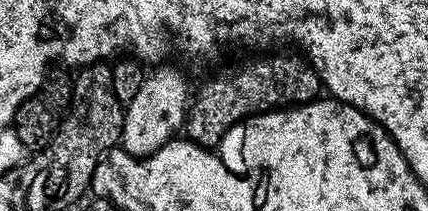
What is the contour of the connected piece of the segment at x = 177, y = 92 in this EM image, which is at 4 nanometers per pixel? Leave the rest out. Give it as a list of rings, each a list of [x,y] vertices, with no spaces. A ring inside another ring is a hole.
[[[159,66],[144,77],[141,88],[132,102],[126,103],[123,111],[122,149],[127,149],[131,156],[150,156],[165,143],[176,137],[175,129],[184,125],[189,109],[189,90],[187,82],[175,70]]]

